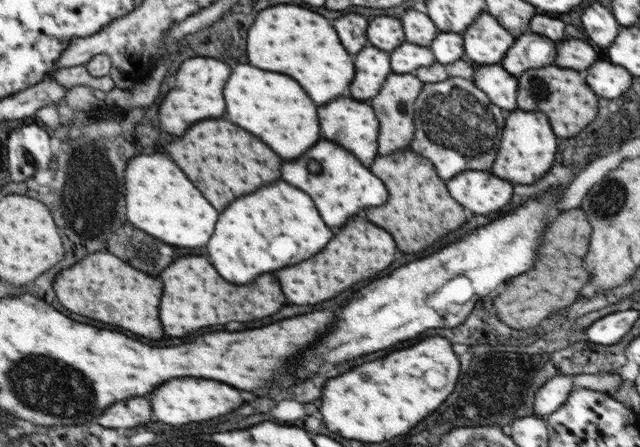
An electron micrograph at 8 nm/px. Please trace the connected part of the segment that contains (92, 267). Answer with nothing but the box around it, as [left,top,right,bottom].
[54,253,164,339]

